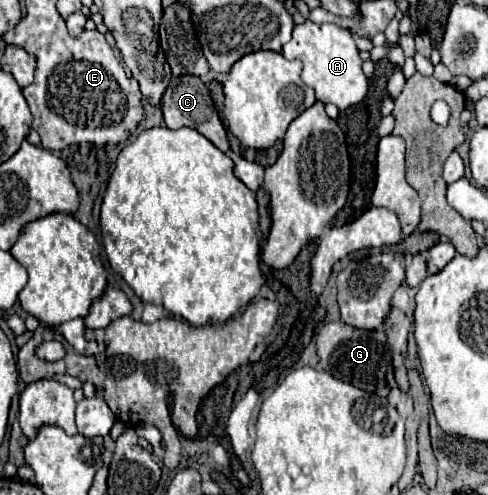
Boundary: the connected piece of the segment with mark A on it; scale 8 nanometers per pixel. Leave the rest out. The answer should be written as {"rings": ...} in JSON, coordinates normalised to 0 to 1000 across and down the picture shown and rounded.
{"rings":[[[625,42],[621,51],[605,51],[596,83],[580,95],[584,119],[613,119],[621,127],[617,160],[629,176],[645,184],[650,204],[658,208],[682,208],[699,224],[732,212],[744,204],[756,180],[756,160],[744,147],[740,115],[732,87],[719,71],[719,63],[699,59],[682,46],[637,46]]]}

